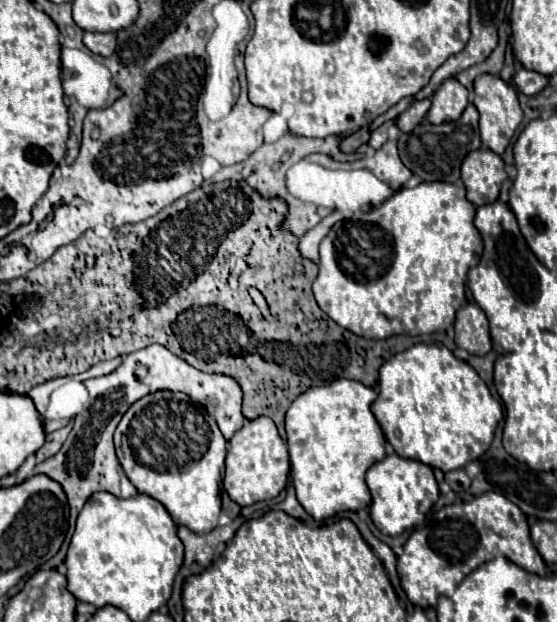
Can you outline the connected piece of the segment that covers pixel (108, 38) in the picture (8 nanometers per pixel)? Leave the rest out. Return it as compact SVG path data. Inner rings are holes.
M85 31L83 43L93 53L107 57L107 55L111 55L115 51L117 39L115 39L115 33L93 33L93 31Z

